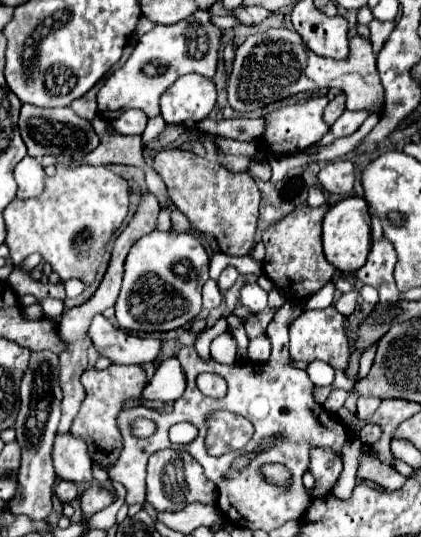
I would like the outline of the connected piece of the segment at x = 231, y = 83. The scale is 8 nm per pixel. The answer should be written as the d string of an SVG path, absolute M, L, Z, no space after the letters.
M278 27L266 29L252 37L248 37L234 57L234 69L228 77L228 103L232 109L246 113L266 107L270 103L282 101L290 95L302 91L318 91L318 89L340 89L348 97L348 111L368 109L378 111L384 105L384 89L380 85L380 77L376 71L376 57L372 51L372 43L356 34L349 41L350 57L346 61L324 59L306 49L302 37L298 33Z

